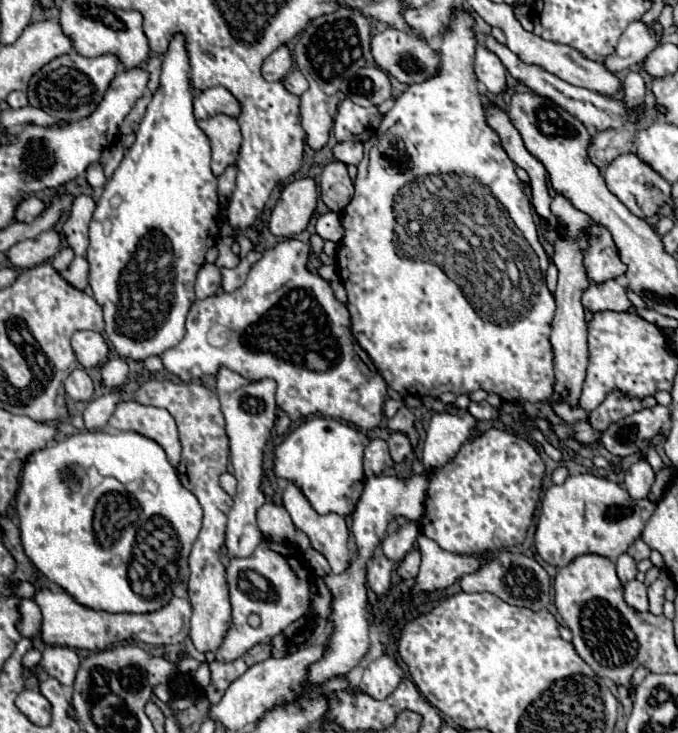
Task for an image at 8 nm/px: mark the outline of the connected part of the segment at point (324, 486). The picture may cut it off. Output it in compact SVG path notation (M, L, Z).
M312 417L294 429L276 447L274 473L278 477L294 481L318 513L348 515L356 507L356 501L364 489L362 457L366 445L368 437L356 427L350 427L336 419Z

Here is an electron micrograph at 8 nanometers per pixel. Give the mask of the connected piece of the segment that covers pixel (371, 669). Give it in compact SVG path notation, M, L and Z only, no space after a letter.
M382 655L366 667L364 677L360 681L360 689L362 693L368 693L374 699L384 699L396 689L400 681L402 669L398 667L398 663L388 655Z

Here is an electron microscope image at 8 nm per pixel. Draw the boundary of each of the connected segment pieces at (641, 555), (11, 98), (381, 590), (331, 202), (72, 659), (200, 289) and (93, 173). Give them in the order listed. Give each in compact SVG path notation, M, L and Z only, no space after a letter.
M636 539L636 541L628 547L628 555L634 557L636 561L640 561L640 559L648 559L648 557L650 557L650 547L648 547L642 539Z
M12 91L12 93L6 97L6 103L8 103L12 109L20 109L20 107L26 107L26 105L28 105L28 99L26 99L26 93L22 93L22 91Z
M378 555L372 559L368 567L368 587L380 597L388 591L390 587L390 573L392 573L394 563L388 561L384 555Z
M332 161L324 167L322 179L320 179L320 195L322 195L322 201L338 215L350 203L354 195L354 185L342 161Z
M50 645L42 651L42 667L50 673L50 677L58 679L62 685L70 687L74 683L80 659L70 647Z
M204 263L198 271L198 277L196 277L196 287L194 287L196 297L204 299L204 297L214 295L220 289L220 281L222 281L220 269L214 263Z
M100 163L90 165L88 171L86 171L86 179L88 179L88 183L90 183L92 189L104 187L104 185L106 185L106 177L104 177L104 173L102 173L102 165L100 165Z

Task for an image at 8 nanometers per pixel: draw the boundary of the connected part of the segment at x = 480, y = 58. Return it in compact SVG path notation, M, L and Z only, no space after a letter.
M482 43L476 45L476 63L474 71L478 81L490 91L490 93L502 93L506 89L506 67L502 61L486 49Z

